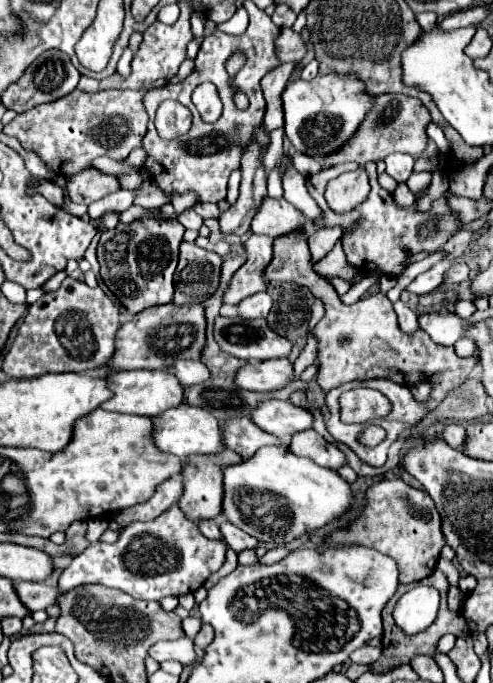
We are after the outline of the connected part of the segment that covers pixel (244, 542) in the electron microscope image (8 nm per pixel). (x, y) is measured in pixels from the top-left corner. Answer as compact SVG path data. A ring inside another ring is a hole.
M221 521L221 535L223 535L225 543L227 543L235 553L239 553L241 549L247 549L247 547L255 547L255 545L257 545L257 539L253 539L251 535L247 535L245 531L241 531L239 527L235 527L235 525L229 523L229 521Z

